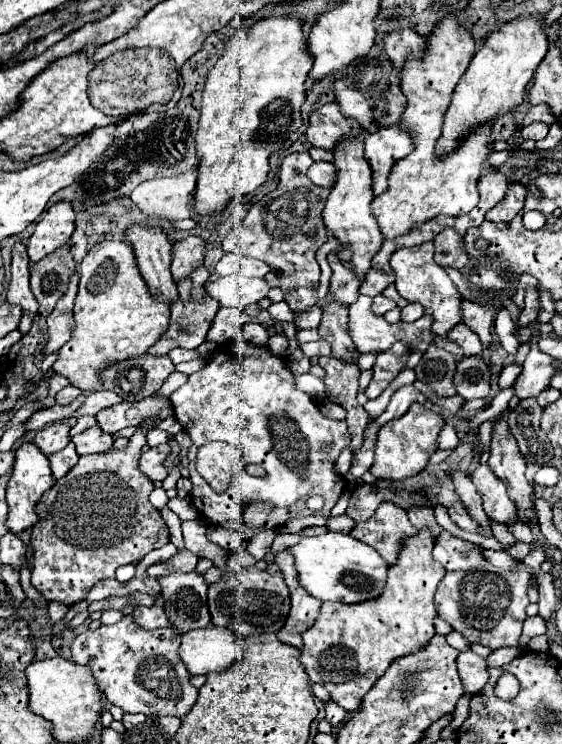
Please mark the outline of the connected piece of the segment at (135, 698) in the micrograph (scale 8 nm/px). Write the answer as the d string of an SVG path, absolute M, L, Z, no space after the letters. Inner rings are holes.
M124 616L120 622L112 624L112 626L100 626L98 630L86 630L82 634L78 634L70 646L72 650L72 660L76 664L88 666L92 670L92 676L96 678L98 688L104 692L104 698L114 704L120 706L124 712L130 714L146 714L148 718L152 716L186 716L186 712L190 712L190 708L194 706L196 698L198 698L198 690L190 684L190 676L188 676L188 668L184 666L182 658L178 656L178 646L180 646L180 634L176 634L170 628L158 628L158 630L140 630L140 626L136 626L132 622L132 616Z

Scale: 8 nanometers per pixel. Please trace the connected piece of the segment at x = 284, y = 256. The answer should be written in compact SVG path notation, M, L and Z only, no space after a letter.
M294 152L282 160L280 184L276 190L266 194L260 202L252 204L242 222L238 222L230 234L224 238L222 248L226 252L238 252L242 256L260 258L270 266L270 272L264 276L266 282L274 288L282 288L284 300L292 310L306 310L316 302L314 292L318 288L320 266L316 262L316 250L328 240L328 230L322 222L322 208L326 204L328 190L318 188L306 178L306 170L312 164L308 152Z

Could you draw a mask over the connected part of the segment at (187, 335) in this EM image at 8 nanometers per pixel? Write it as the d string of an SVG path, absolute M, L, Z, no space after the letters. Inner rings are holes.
M204 288L204 300L202 302L196 302L192 296L188 300L178 298L176 302L172 302L172 316L170 316L170 324L166 330L168 338L160 338L148 352L150 354L168 354L172 348L178 348L178 346L180 348L198 348L206 340L206 334L212 326L216 312L218 312L218 302L206 292L206 288Z

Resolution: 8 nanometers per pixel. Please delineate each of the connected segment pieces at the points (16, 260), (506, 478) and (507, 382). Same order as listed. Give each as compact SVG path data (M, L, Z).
M16 242L12 248L12 278L8 284L8 296L6 300L10 304L18 304L22 306L22 320L18 330L22 334L26 334L32 326L32 318L38 312L38 302L34 298L34 294L30 292L28 286L28 278L30 278L30 262L28 262L28 254L26 254L26 246L22 242Z
M500 420L494 424L488 466L506 484L508 496L514 500L518 514L522 514L524 522L530 522L532 518L536 518L536 510L534 510L534 502L532 502L534 490L526 482L526 476L524 476L526 460L520 454L518 444L516 444L506 420Z
M516 362L508 364L508 366L504 368L504 372L502 372L502 382L500 382L500 386L502 386L502 388L512 386L514 380L516 380L516 376L518 376L520 372L522 372L522 364L516 364Z

